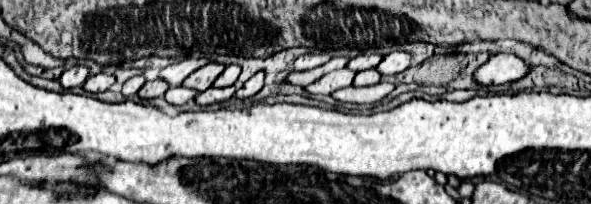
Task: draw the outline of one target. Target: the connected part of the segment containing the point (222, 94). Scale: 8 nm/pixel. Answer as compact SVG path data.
M230 86L230 88L208 88L208 90L204 90L204 92L200 92L198 96L196 96L196 104L202 104L202 106L206 106L206 104L214 104L214 102L226 102L228 98L232 98L234 96L234 92L236 92L236 88L234 86Z

